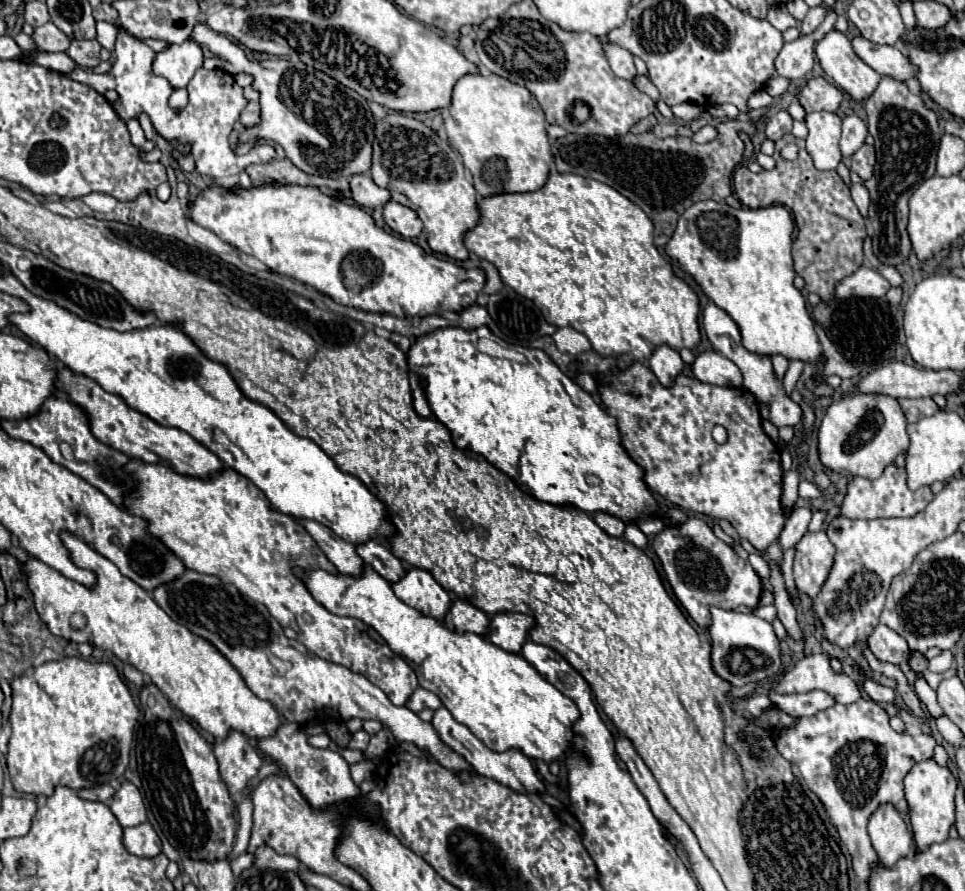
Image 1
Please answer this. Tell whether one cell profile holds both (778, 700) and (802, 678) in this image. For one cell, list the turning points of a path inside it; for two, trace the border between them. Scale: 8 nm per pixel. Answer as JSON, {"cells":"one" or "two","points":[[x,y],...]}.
{"cells":"two","points":[[773,688],[778,693],[783,694],[808,693],[808,691],[815,690],[825,691],[835,699],[835,702]]}

